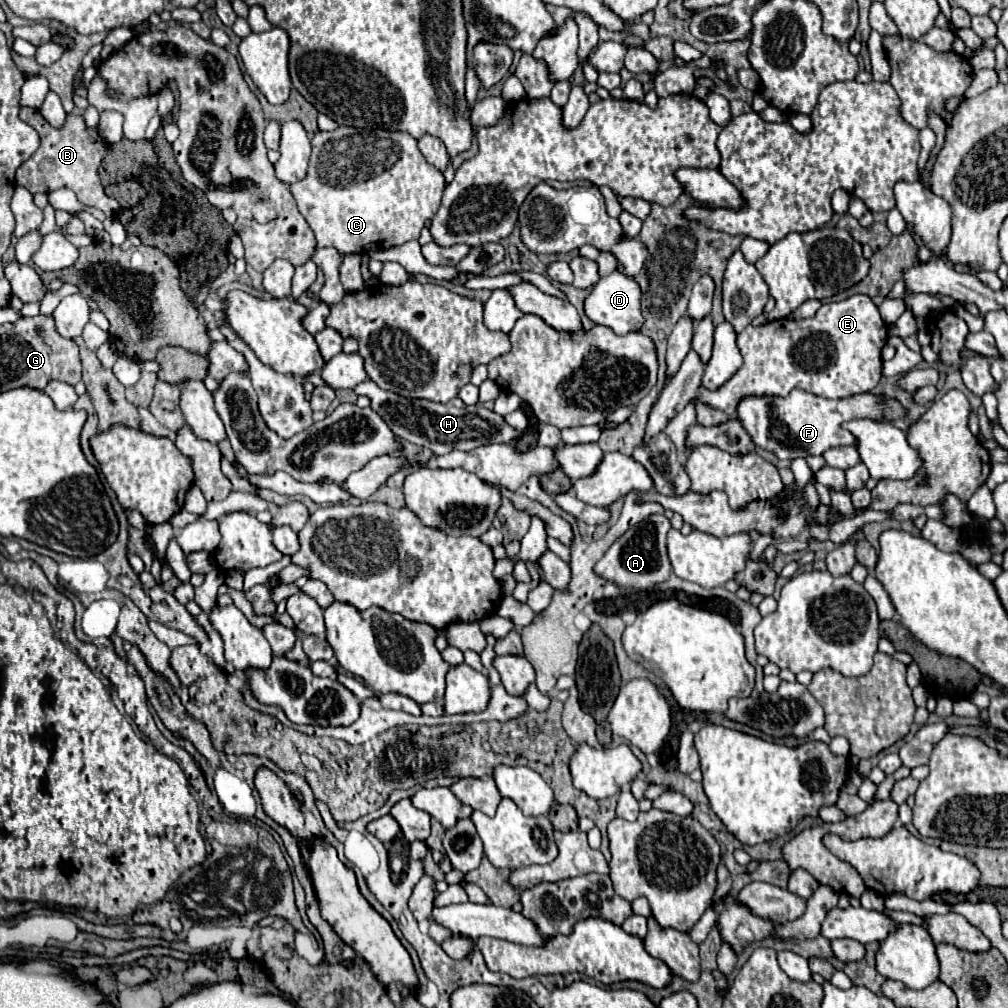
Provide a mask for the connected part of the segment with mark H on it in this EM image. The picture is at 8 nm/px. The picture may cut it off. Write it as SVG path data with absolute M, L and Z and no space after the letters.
M366 380L364 384L358 384L354 388L356 394L364 394L372 400L372 408L388 420L388 426L392 432L396 432L400 438L432 450L436 456L448 454L452 450L470 452L484 444L512 444L522 434L512 428L500 414L494 410L488 410L480 404L466 406L460 398L452 398L448 404L432 404L430 400L408 400L402 396L396 396L394 392L384 392L372 384L372 380Z

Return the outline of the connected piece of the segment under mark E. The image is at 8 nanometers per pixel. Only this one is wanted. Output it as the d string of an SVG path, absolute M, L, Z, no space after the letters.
M854 294L846 300L824 304L812 318L780 318L762 326L748 326L736 338L744 358L742 368L716 392L708 392L700 386L696 398L712 408L720 408L732 418L736 416L738 402L746 396L788 396L794 388L824 398L870 392L882 378L880 352L886 338L888 326L878 306L866 294Z

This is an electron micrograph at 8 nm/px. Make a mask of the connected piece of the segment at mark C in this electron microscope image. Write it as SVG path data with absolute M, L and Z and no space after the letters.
M338 126L332 132L316 132L312 136L312 156L304 180L290 186L298 210L316 234L318 246L332 246L340 254L364 254L368 248L392 248L408 240L418 240L424 222L432 218L440 206L444 176L436 168L428 168L418 142L406 132L364 130Z

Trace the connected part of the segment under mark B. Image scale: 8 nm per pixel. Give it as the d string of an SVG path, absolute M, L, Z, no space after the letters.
M20 108L20 118L40 134L40 148L34 152L34 156L30 160L26 160L16 170L16 182L20 186L30 190L32 194L52 192L52 190L66 186L66 188L74 190L76 196L86 206L94 206L94 208L102 210L106 216L114 216L116 212L122 210L122 206L116 198L110 198L104 194L104 188L98 178L98 166L104 158L104 140L100 138L100 134L96 130L86 128L82 116L68 114L62 128L52 128L36 108Z

